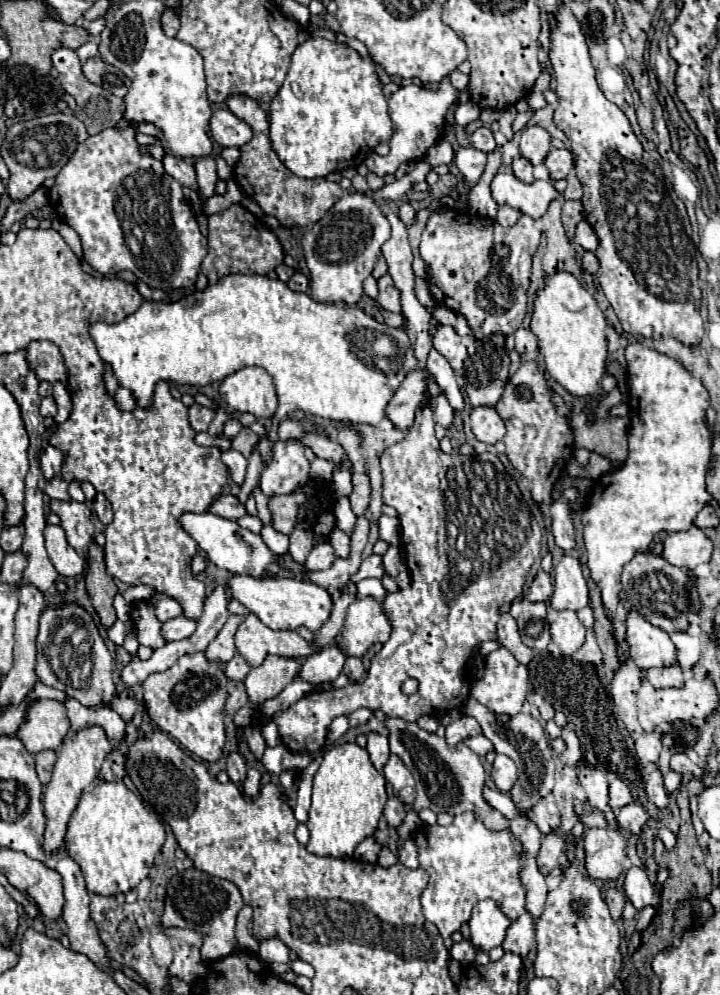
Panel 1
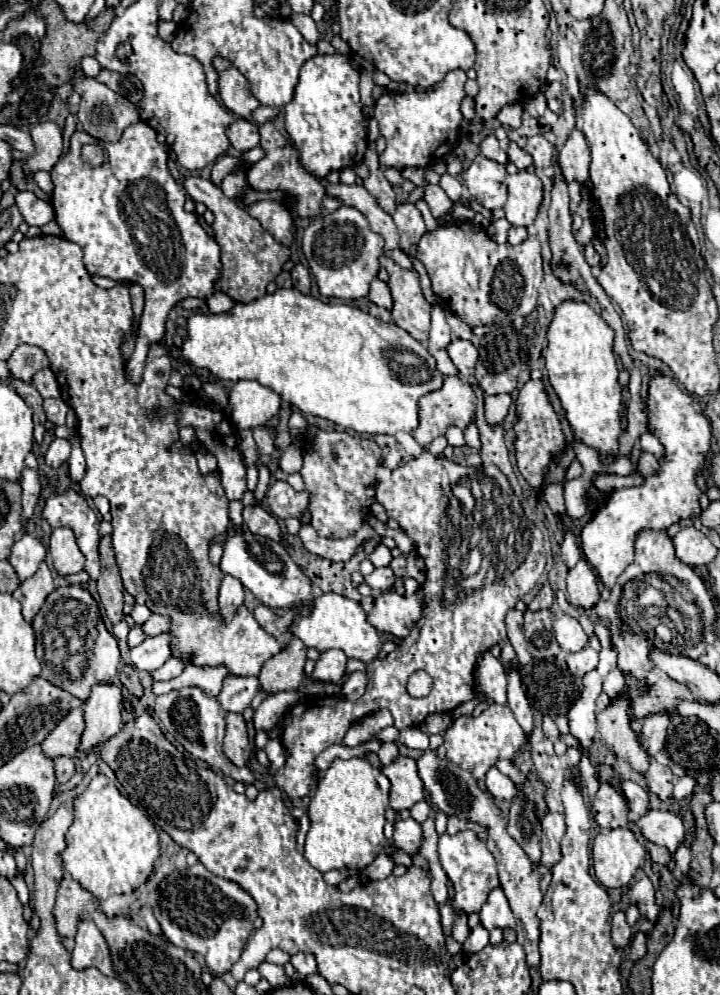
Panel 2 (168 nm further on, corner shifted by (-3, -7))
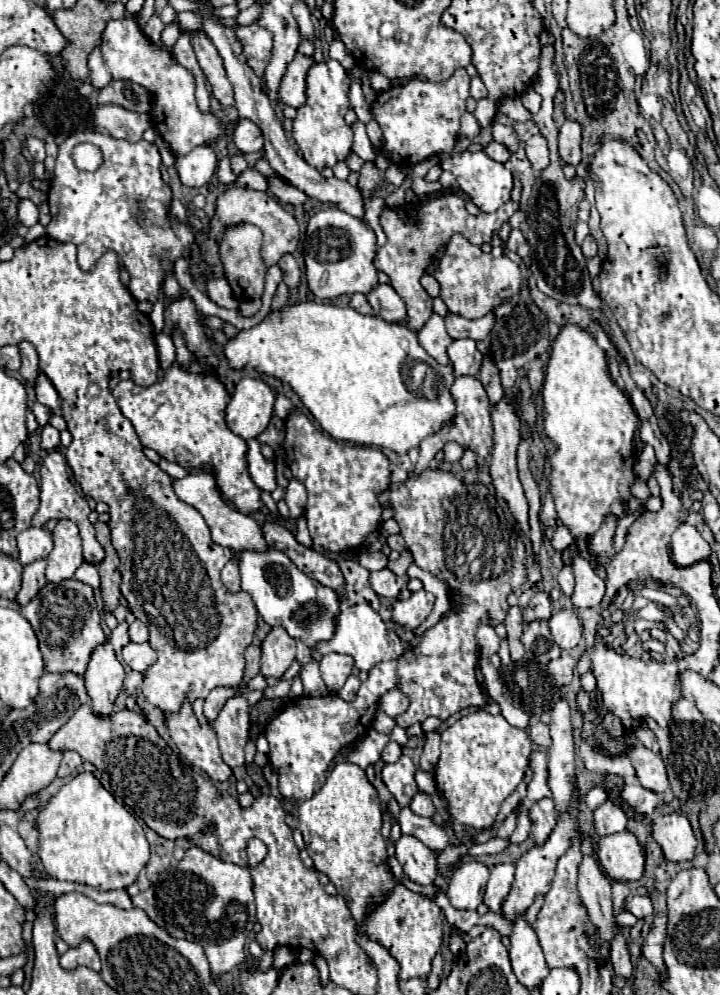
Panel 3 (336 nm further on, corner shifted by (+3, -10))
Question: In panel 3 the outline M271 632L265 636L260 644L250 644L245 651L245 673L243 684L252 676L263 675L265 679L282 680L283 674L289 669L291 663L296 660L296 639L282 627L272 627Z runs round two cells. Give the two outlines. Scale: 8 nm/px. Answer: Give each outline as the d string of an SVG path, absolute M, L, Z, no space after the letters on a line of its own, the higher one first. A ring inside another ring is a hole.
M272 628L262 640L260 673L268 680L282 680L283 674L296 660L296 639L285 628Z
M262 643L250 644L245 651L245 673L243 684L249 681L252 676L260 674L262 656Z

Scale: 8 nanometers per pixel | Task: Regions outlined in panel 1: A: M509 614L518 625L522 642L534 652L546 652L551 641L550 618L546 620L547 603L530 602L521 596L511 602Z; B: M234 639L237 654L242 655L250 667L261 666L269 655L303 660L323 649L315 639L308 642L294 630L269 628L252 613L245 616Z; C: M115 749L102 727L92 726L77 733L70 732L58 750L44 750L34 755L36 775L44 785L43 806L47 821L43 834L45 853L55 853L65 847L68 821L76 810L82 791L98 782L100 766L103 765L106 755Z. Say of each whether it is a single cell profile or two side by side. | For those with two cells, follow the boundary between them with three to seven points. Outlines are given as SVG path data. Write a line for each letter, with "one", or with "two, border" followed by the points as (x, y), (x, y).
A: one
B: one
C: two, border (56, 751), (51, 776), (45, 785)

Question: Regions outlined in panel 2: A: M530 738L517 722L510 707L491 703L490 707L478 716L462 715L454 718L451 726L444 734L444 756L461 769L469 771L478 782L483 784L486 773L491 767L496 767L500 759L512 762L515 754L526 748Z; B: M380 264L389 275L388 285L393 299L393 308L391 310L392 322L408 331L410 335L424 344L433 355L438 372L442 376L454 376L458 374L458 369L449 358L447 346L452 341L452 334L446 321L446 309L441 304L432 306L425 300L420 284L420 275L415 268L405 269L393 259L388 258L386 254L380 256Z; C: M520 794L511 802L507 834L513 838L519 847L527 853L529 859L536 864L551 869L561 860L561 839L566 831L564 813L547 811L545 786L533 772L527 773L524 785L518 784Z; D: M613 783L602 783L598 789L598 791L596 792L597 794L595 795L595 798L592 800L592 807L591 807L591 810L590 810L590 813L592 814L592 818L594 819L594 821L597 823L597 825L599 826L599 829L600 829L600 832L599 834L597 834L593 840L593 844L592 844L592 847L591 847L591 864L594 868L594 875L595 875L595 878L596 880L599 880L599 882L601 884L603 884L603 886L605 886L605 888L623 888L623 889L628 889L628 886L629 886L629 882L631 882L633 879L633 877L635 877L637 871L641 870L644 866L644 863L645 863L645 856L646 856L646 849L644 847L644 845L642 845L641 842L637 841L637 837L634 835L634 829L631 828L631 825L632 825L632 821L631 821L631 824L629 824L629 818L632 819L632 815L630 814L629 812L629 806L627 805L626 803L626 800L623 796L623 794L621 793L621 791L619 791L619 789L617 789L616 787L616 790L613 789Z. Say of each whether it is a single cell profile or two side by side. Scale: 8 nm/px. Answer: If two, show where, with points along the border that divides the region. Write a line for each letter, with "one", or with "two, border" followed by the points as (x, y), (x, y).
A: one
B: two, border (432, 306), (429, 325), (426, 344)
C: two, border (547, 811), (540, 820), (539, 862)
D: two, border (630, 827), (615, 828), (600, 830)

